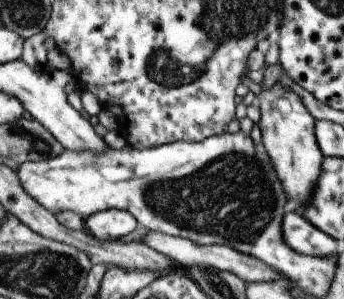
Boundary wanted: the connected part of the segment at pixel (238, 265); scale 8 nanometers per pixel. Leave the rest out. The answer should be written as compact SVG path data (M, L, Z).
M148 231L142 243L146 243L152 250L167 256L184 271L192 265L206 265L208 267L217 268L218 270L231 272L245 283L252 281L276 281L283 283L283 280L285 280L280 273L268 267L266 263L263 263L253 256L244 254L243 252L238 252L231 246L226 246L225 244L198 246L191 243L188 239L171 237L170 235L165 235L156 231Z

